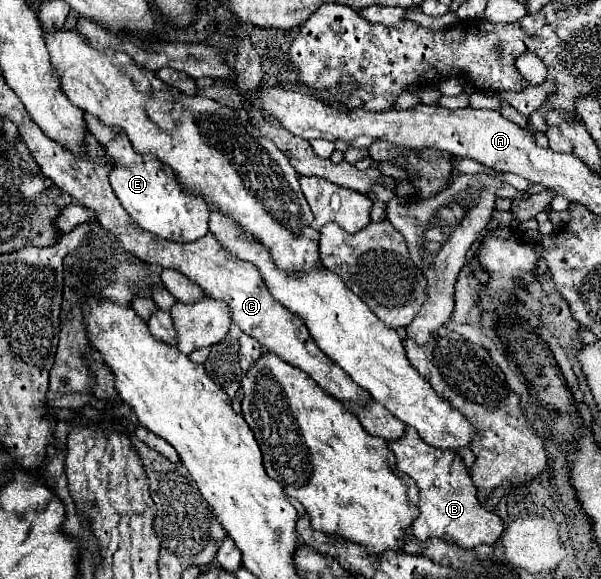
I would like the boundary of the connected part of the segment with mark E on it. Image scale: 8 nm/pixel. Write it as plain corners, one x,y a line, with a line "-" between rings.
126,135
114,137
106,145
106,153
116,163
114,171
110,171
112,189
136,225
162,239
178,243
190,243
208,233
206,203
194,195
184,195
184,185
168,165
152,155
143,155
142,161
142,155
132,149
132,143

